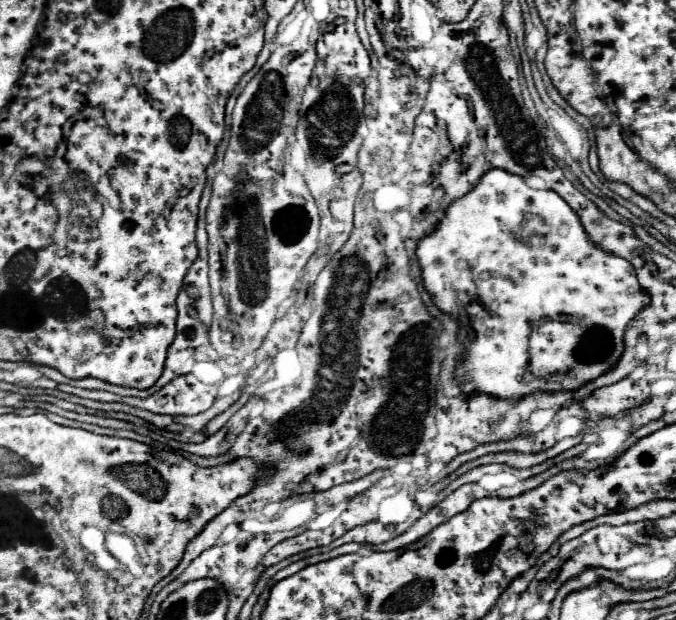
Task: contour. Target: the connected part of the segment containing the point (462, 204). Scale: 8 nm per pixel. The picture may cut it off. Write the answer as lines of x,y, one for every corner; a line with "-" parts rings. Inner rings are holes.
490,169
480,177
480,181
468,191
464,197
452,201
448,209
444,211
444,217
438,221
436,229
432,233
424,235
416,247
416,257
418,265
422,271
422,281
424,289
432,297
434,305
442,311
448,313
452,319
460,323
460,339
464,343
464,355
456,361
454,369
454,381
460,387
460,393
466,399
472,399
474,395
488,395
494,399
508,399
508,401
520,401
532,393
558,393
558,391
578,391
586,383
594,381
596,377
608,373
624,353
624,333
630,325
630,321
652,303
650,293
640,287
636,271
630,261
624,257
616,257
614,253
604,253
604,249
596,247
590,237
586,237
584,227
580,225
580,217
576,217
576,211
552,189
532,189
526,185
524,177
516,173
508,173
504,169
-
490,269
500,269
502,273
510,273
514,281
498,281
490,279
484,281
480,279
482,271

